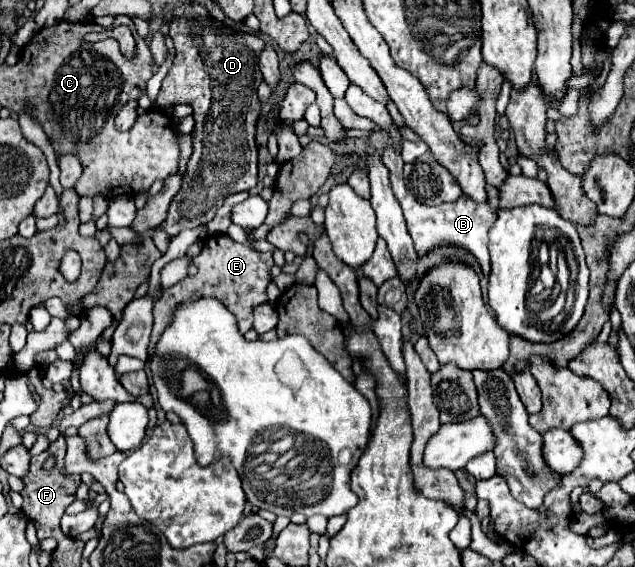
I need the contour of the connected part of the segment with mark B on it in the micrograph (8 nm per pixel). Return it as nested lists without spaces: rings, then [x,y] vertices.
[[[387,144],[385,150],[383,150],[383,164],[389,170],[391,190],[393,190],[393,196],[399,200],[399,204],[403,208],[407,230],[409,230],[409,234],[413,238],[417,256],[425,256],[437,246],[459,246],[459,248],[465,248],[469,254],[473,254],[477,258],[483,274],[487,276],[489,270],[491,270],[489,252],[487,252],[487,232],[489,232],[491,224],[495,222],[495,212],[487,204],[477,204],[467,194],[463,194],[457,202],[443,204],[443,206],[421,204],[405,188],[405,182],[403,182],[403,158],[401,158],[401,152],[397,148],[393,148],[391,144]]]

